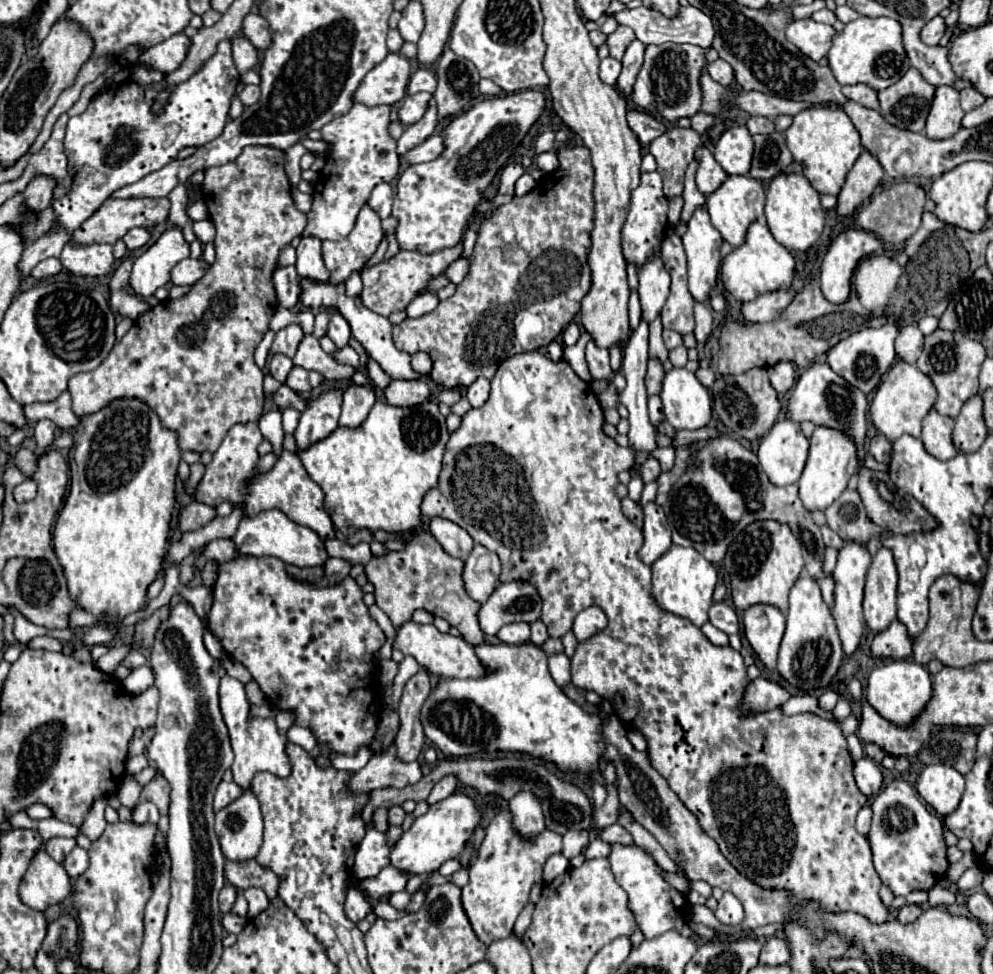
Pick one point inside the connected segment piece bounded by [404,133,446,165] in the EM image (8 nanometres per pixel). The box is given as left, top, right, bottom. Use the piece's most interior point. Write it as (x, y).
(431, 149)

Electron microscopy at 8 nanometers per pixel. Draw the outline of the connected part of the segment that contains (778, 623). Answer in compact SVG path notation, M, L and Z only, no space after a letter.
M754 605L744 611L742 623L746 639L758 653L764 667L774 669L786 627L786 615L774 605Z

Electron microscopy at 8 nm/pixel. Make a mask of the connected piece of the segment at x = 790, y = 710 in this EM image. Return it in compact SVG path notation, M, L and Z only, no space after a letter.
M804 693L804 695L794 695L792 699L788 699L788 701L782 705L782 709L784 709L784 713L788 713L788 715L798 715L798 713L810 711L810 713L814 713L814 715L818 715L818 717L836 721L836 719L834 719L834 713L832 713L832 711L824 711L824 709L820 707L818 699L816 699L814 695L808 695L808 693Z

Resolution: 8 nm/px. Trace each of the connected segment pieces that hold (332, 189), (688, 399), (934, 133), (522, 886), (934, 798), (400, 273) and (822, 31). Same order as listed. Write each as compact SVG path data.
M354 103L346 115L320 129L322 139L330 143L330 155L326 157L324 169L318 173L312 191L314 203L302 237L310 235L322 241L344 239L354 229L358 211L368 203L372 189L378 183L392 183L398 177L400 159L396 155L396 139L390 137L388 125L390 107L366 107L364 103Z
M688 369L666 373L660 393L666 421L674 429L700 429L712 419L712 399L708 389Z
M938 87L924 133L930 139L950 139L962 127L962 117L964 111L958 101L958 91L954 87Z
M500 811L486 827L484 843L478 851L474 865L470 865L470 883L462 887L462 907L470 919L476 937L490 945L512 933L514 921L528 903L528 895L534 883L542 881L542 867L546 859L562 851L562 837L544 829L534 843L524 841L512 829L510 813Z
M928 765L920 773L916 783L920 797L938 813L950 815L964 793L964 775L958 773L954 767L946 765Z
M464 239L450 247L450 249L442 249L442 251L434 251L430 255L422 255L420 251L398 251L392 259L388 261L380 261L376 265L370 265L370 267L364 267L362 269L362 283L364 283L364 289L362 289L362 303L382 315L382 317L390 317L390 313L396 313L396 311L404 311L418 295L424 295L424 293L432 293L428 289L428 283L440 275L446 273L446 269L462 255L462 249L464 249Z
M812 19L794 21L786 29L786 39L790 39L790 43L794 43L806 57L814 61L820 61L826 55L832 37L834 37L832 25L816 23Z

